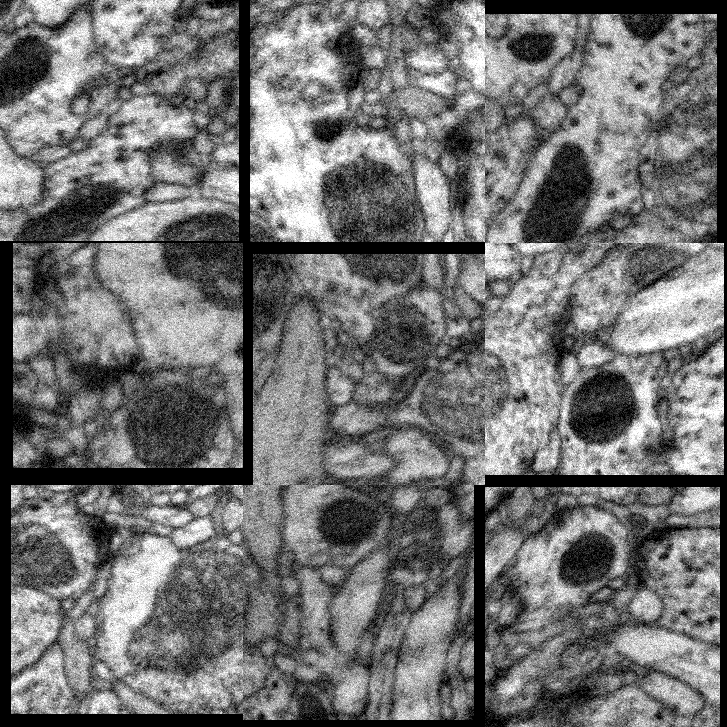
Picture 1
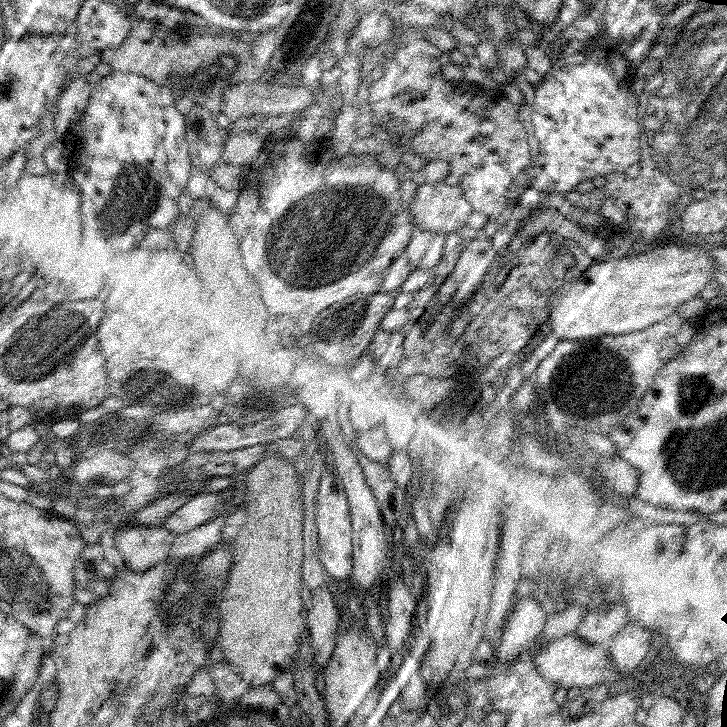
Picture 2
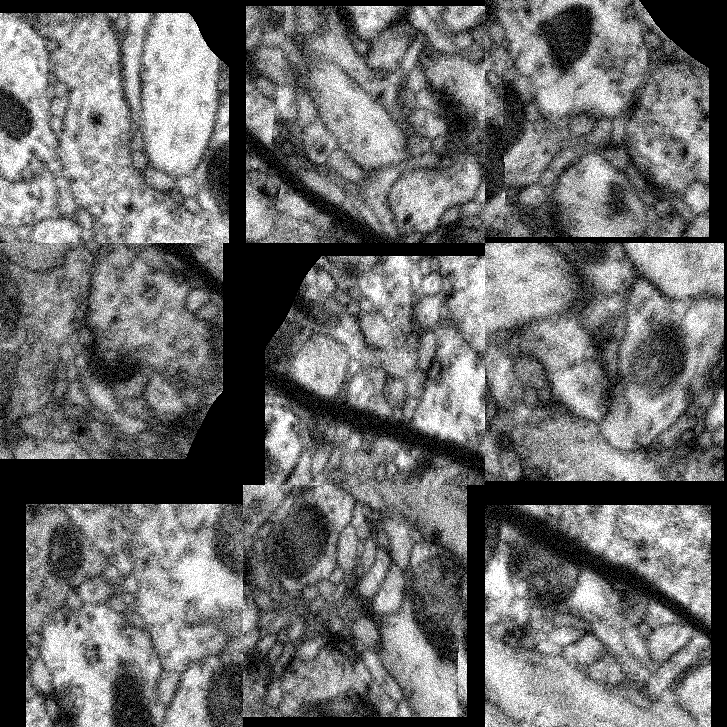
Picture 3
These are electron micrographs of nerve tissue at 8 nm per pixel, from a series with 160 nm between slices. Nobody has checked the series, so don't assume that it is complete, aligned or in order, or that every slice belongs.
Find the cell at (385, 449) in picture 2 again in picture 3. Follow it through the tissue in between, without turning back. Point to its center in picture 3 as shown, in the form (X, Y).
(664, 641)

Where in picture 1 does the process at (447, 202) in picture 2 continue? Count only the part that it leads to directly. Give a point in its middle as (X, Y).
(432, 189)

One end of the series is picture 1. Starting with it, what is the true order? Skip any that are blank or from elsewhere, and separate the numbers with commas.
1, 3, 2

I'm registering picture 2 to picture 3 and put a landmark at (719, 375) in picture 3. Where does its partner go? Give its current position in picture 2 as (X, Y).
(37, 406)

